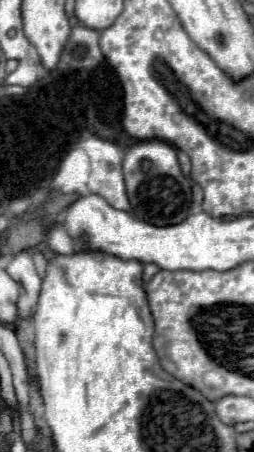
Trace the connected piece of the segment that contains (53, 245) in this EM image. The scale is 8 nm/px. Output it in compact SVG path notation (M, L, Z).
M54 225L48 233L48 243L50 243L50 249L54 249L54 253L74 253L80 249L78 243L74 243L62 225Z

